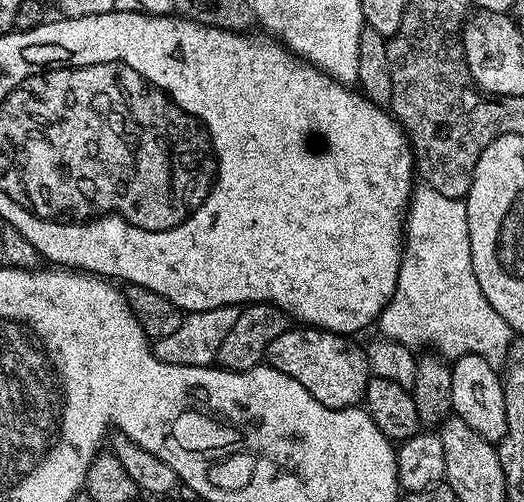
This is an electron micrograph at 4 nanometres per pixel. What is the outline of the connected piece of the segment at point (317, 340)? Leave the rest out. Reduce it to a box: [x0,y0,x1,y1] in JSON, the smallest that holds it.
[267,326,371,408]

